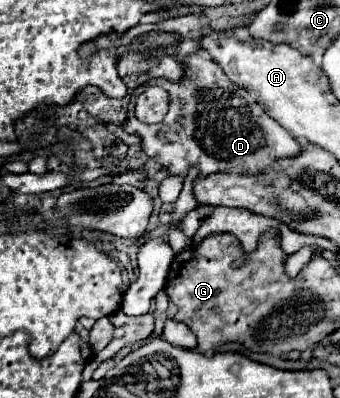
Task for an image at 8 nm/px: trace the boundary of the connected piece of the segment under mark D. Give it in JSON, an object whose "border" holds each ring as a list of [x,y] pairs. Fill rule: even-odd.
{"border":[[[190,54],[182,60],[182,66],[184,78],[176,84],[166,78],[156,78],[158,86],[170,90],[168,116],[160,124],[144,124],[134,116],[134,102],[130,102],[128,120],[122,126],[128,134],[138,136],[142,150],[152,160],[166,166],[170,174],[186,176],[192,164],[200,168],[200,176],[212,172],[256,174],[280,158],[300,154],[300,144],[258,104],[240,108],[224,106],[224,94],[232,94],[234,86],[212,58],[206,54]]]}

